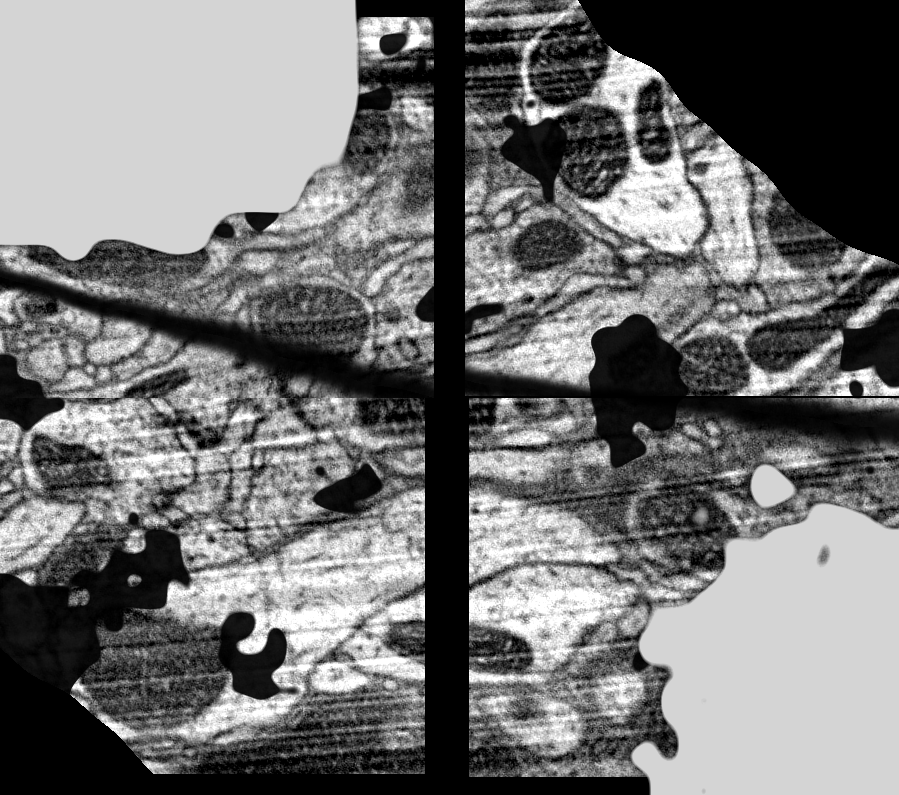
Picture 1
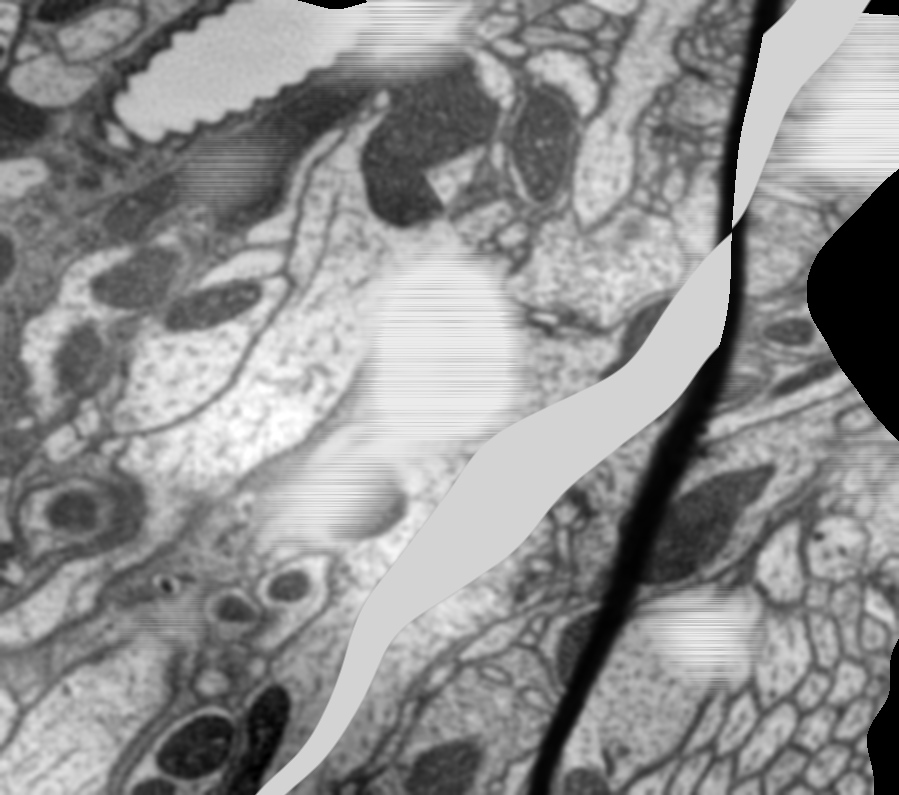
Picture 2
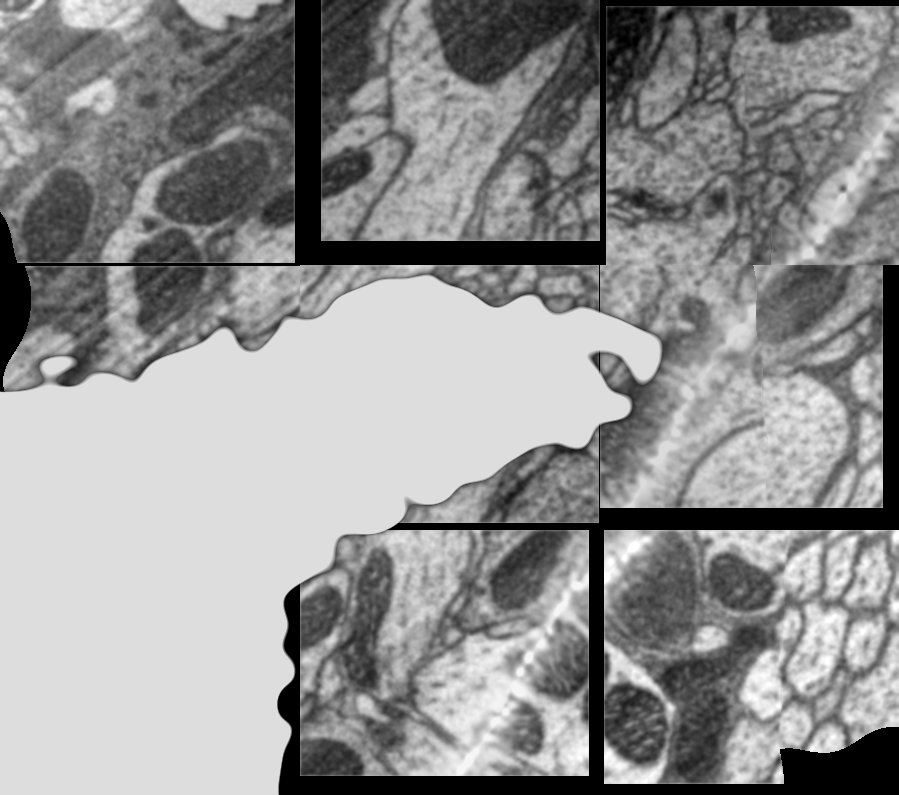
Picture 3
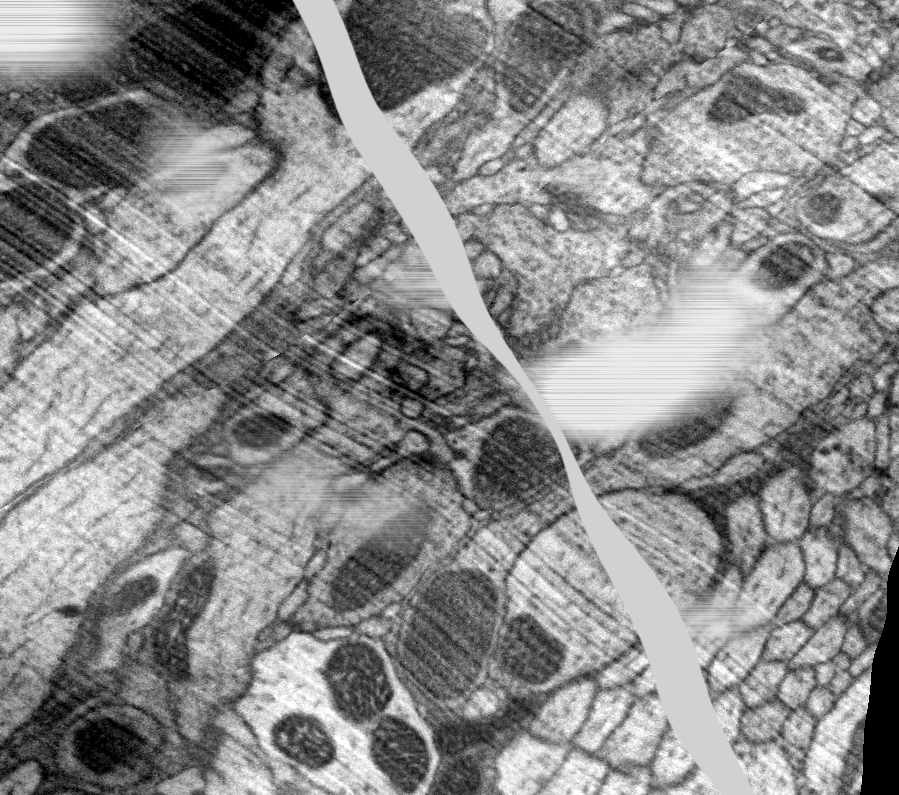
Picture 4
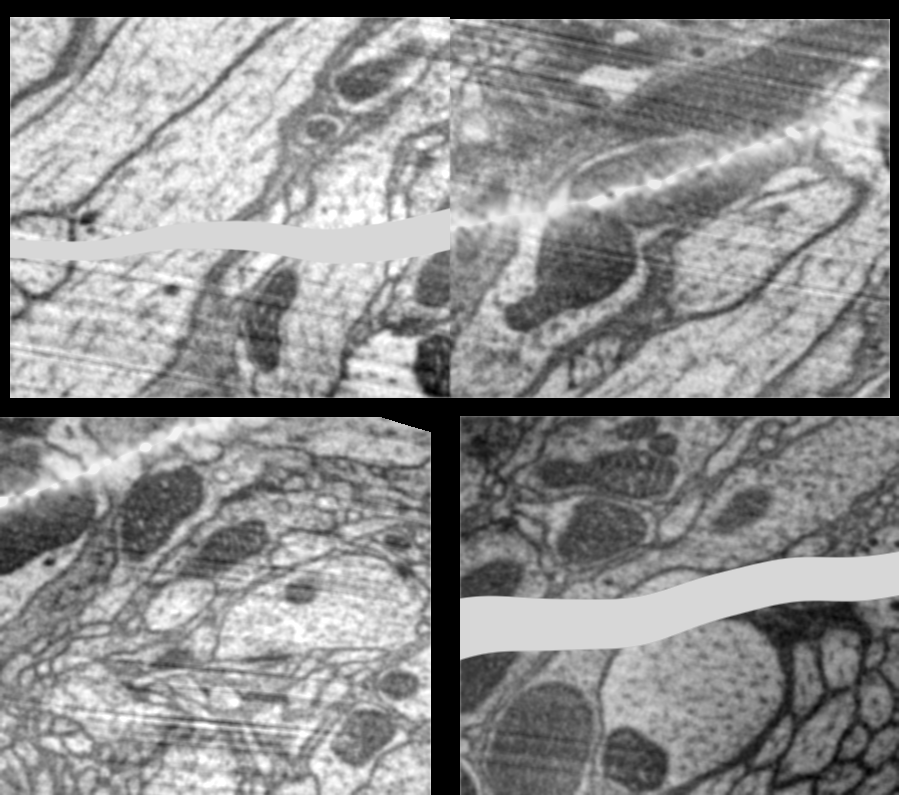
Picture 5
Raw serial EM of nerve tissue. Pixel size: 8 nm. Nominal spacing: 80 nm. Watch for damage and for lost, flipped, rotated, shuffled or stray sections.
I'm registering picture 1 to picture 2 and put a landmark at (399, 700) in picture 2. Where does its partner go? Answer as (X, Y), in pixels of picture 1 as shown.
(532, 328)

